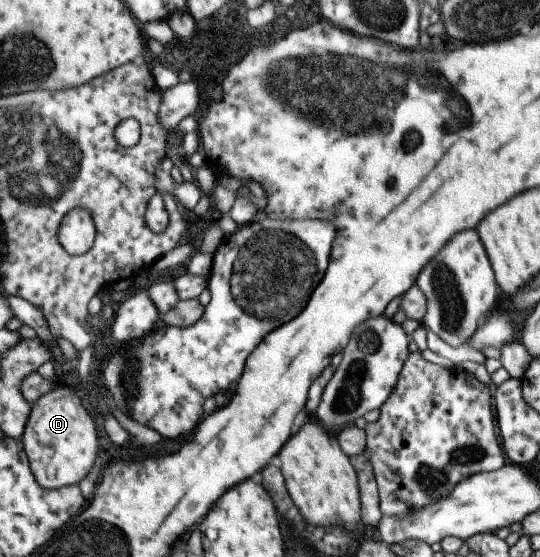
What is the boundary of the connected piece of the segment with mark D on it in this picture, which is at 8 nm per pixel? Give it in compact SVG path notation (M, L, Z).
M56 385L50 393L32 405L31 417L29 417L22 443L30 460L33 475L39 485L43 489L57 490L78 485L91 473L97 453L99 453L99 431L97 431L95 419L85 409L81 397L69 387Z

